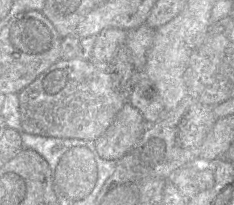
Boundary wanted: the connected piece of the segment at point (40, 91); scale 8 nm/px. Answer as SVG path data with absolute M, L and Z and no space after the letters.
M78 57L59 59L19 92L23 130L45 137L95 141L109 128L126 102L114 89L107 67Z

